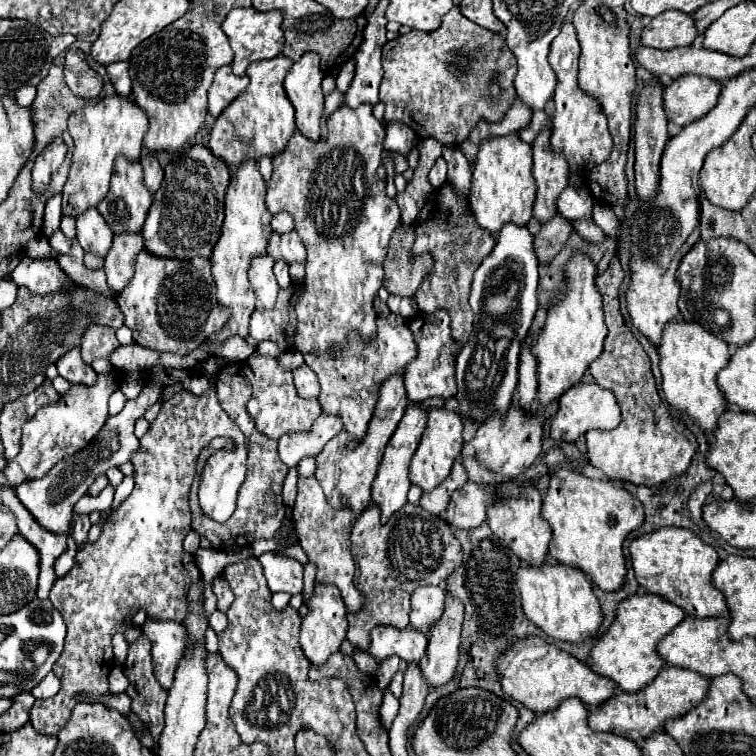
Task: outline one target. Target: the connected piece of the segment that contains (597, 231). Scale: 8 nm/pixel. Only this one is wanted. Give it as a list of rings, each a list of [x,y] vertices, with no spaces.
[[[575,220],[573,222],[573,228],[577,230],[577,234],[581,238],[585,238],[585,240],[589,240],[593,244],[597,244],[597,242],[601,242],[605,238],[603,230],[599,226],[595,226],[593,222],[587,222],[587,220]]]

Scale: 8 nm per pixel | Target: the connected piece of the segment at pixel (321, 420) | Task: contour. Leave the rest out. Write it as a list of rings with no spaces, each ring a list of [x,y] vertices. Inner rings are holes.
[[[321,414],[307,434],[283,434],[283,438],[277,440],[279,458],[285,466],[293,468],[305,456],[317,456],[319,450],[323,450],[323,446],[341,430],[343,424],[339,422],[339,416]]]

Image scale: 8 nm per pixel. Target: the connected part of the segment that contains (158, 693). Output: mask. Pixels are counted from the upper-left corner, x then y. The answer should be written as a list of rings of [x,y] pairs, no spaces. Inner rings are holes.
[[[141,636],[137,642],[129,646],[123,674],[127,674],[129,678],[127,694],[131,698],[131,710],[149,728],[149,734],[157,744],[165,722],[163,708],[167,702],[167,692],[159,686],[159,682],[153,676],[149,638]]]

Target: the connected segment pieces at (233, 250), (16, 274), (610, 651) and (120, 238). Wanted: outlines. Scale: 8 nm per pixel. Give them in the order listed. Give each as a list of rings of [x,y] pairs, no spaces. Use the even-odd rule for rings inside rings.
[[[253,160],[241,162],[239,168],[231,172],[231,182],[225,194],[225,222],[221,226],[221,238],[215,244],[215,250],[211,256],[213,278],[217,284],[217,300],[221,306],[231,308],[231,318],[219,334],[211,336],[211,340],[223,342],[229,336],[247,338],[249,318],[251,318],[251,312],[255,310],[255,292],[251,290],[251,284],[247,280],[247,268],[253,256],[265,254],[267,238],[271,232],[273,232],[271,212],[265,206],[265,182],[259,174],[257,162]]]
[[[23,256],[23,260],[11,272],[11,280],[17,286],[25,286],[39,296],[63,290],[69,284],[67,274],[63,274],[57,260],[37,260],[29,256]]]
[[[633,594],[619,602],[615,622],[597,638],[589,652],[589,668],[597,674],[613,680],[623,692],[637,692],[647,686],[663,668],[663,660],[657,654],[657,642],[671,632],[685,618],[679,606],[663,600],[655,594]]]
[[[117,234],[113,238],[113,246],[105,256],[105,274],[107,284],[117,295],[133,278],[133,266],[139,250],[143,250],[141,234]]]

